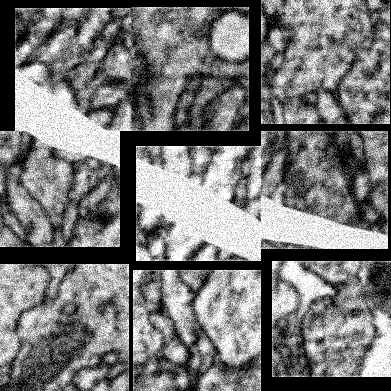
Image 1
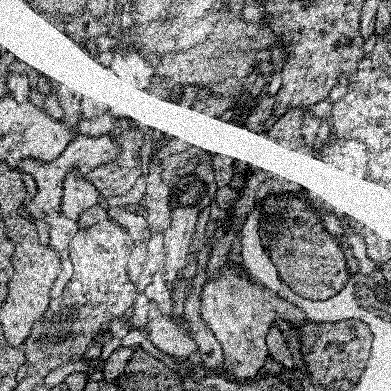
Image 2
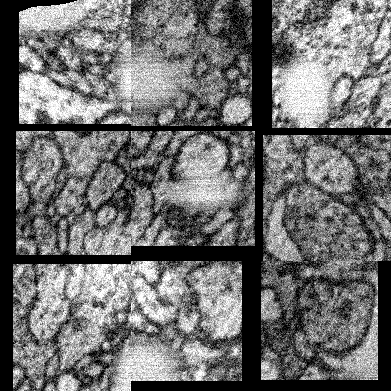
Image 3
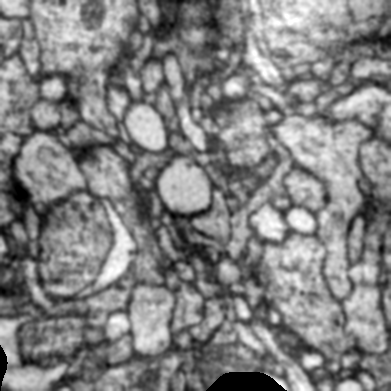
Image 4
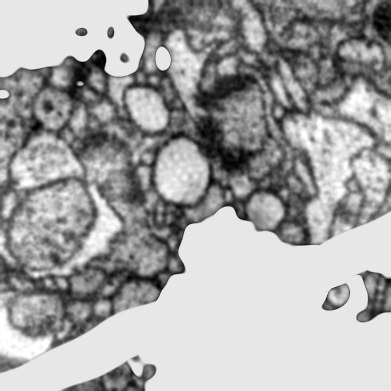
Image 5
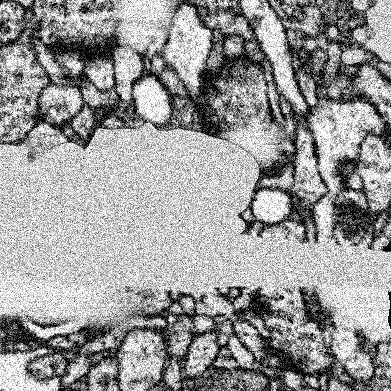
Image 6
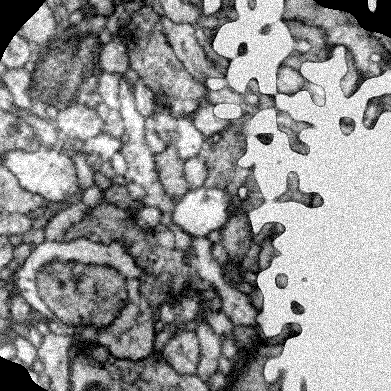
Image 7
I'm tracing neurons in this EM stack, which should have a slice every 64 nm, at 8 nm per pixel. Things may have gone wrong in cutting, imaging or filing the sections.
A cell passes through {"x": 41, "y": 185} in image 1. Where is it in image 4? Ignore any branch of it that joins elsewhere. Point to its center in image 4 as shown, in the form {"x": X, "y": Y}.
{"x": 303, "y": 189}

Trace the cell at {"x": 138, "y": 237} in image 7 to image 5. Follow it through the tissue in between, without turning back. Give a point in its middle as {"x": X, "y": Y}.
{"x": 137, "y": 252}

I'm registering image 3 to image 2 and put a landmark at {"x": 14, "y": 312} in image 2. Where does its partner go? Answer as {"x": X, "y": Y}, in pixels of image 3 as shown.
{"x": 37, "y": 314}

